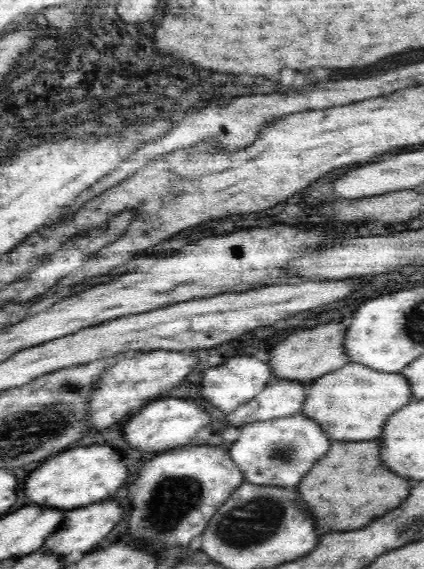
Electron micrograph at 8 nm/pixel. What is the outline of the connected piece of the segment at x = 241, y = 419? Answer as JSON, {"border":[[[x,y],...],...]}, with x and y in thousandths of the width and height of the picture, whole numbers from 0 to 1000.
{"border":[[[644,663],[599,701],[545,722],[547,747],[580,747],[689,728],[708,728],[722,705],[722,678],[708,671]]]}

